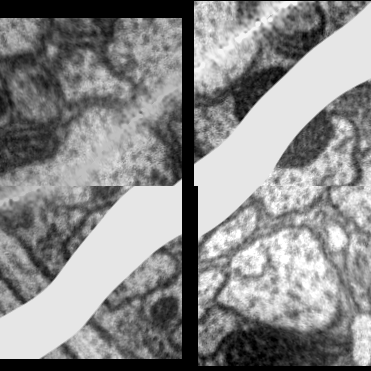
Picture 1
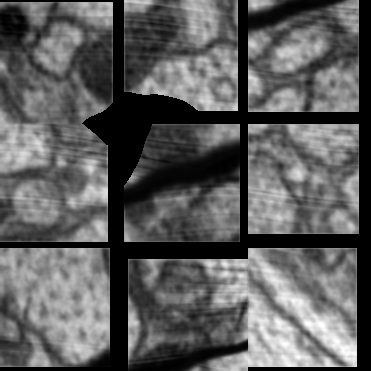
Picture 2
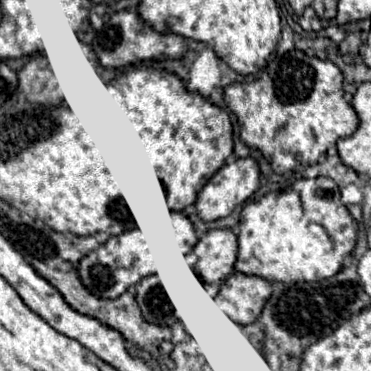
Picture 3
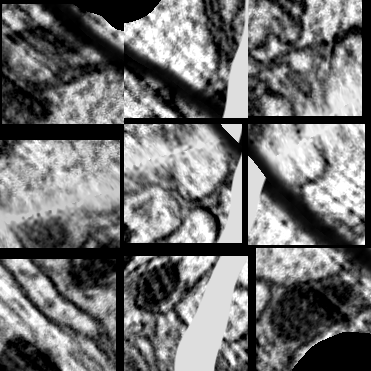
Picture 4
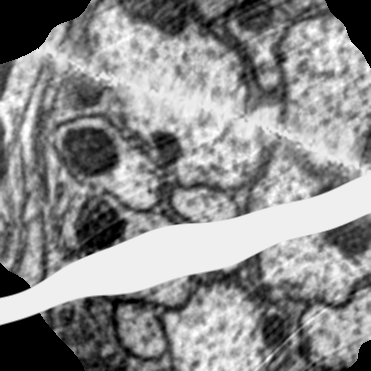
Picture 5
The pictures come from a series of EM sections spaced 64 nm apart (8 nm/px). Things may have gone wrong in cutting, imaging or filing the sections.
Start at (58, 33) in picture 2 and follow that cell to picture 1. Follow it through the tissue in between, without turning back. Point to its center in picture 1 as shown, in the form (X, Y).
(206, 336)

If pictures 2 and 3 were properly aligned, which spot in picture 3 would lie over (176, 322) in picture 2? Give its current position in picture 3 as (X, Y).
(307, 26)

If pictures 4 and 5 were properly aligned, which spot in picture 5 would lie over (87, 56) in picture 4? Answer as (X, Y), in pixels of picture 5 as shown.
(245, 35)

